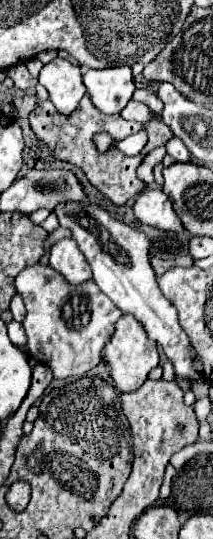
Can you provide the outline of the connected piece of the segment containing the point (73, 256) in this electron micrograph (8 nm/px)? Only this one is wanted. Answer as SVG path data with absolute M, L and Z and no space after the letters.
M71 238L53 242L49 248L49 264L71 284L79 284L91 278L91 266L87 266L87 258L83 258L83 252Z

